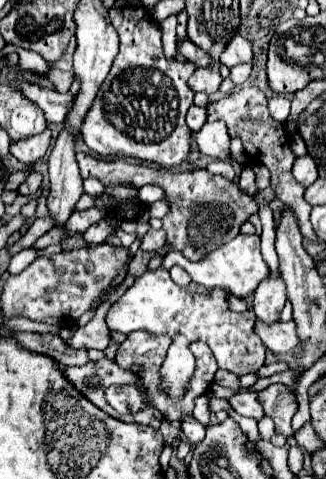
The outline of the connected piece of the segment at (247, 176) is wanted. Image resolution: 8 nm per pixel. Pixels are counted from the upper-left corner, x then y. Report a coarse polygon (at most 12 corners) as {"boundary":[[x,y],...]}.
{"boundary":[[243,166],[239,188],[247,194],[257,194],[255,174]]}

